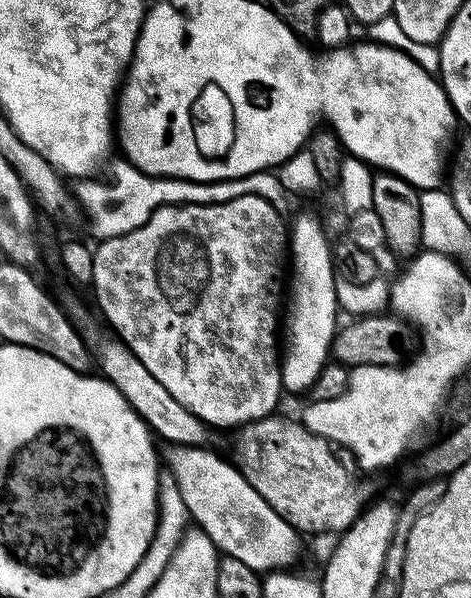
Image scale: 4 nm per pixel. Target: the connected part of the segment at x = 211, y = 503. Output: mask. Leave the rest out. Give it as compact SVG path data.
M169 445L163 451L164 466L175 477L179 491L183 493L183 503L187 505L190 520L200 530L211 537L221 555L235 557L235 561L243 561L252 571L258 573L276 572L278 569L289 569L301 551L301 539L297 528L291 526L286 519L279 517L271 505L256 489L249 484L240 467L229 463L221 455L216 455L208 446L186 447Z

